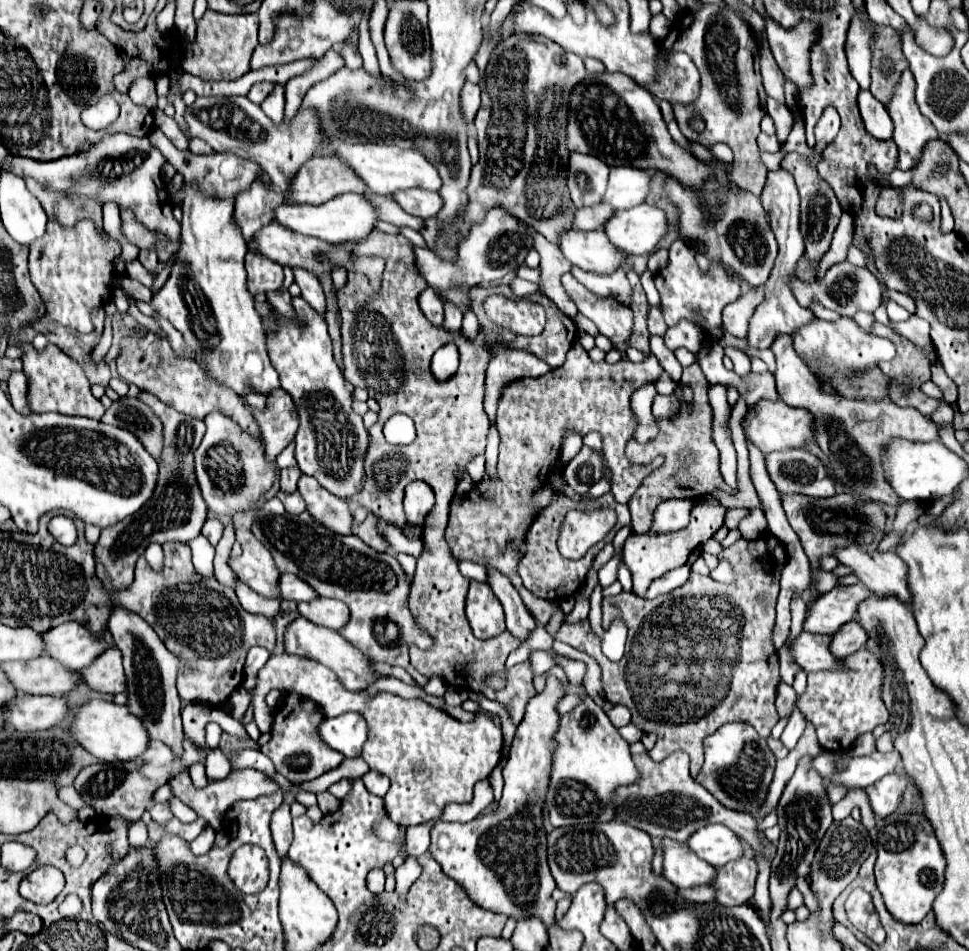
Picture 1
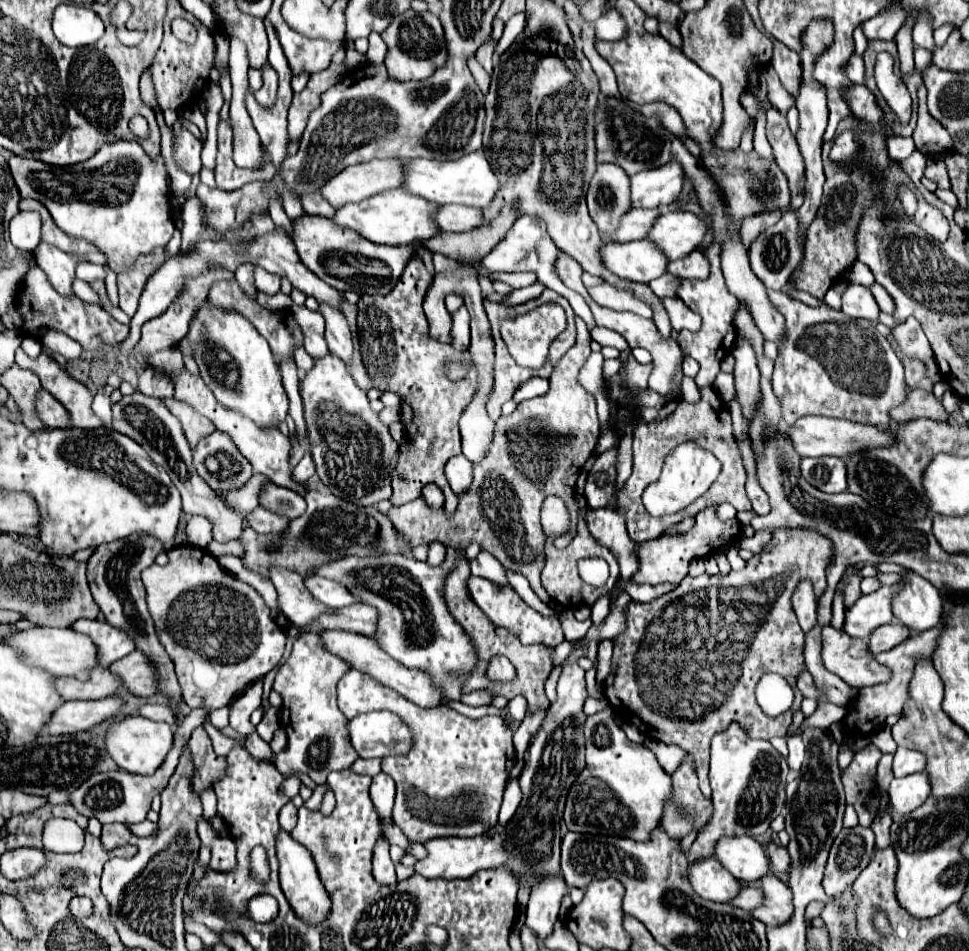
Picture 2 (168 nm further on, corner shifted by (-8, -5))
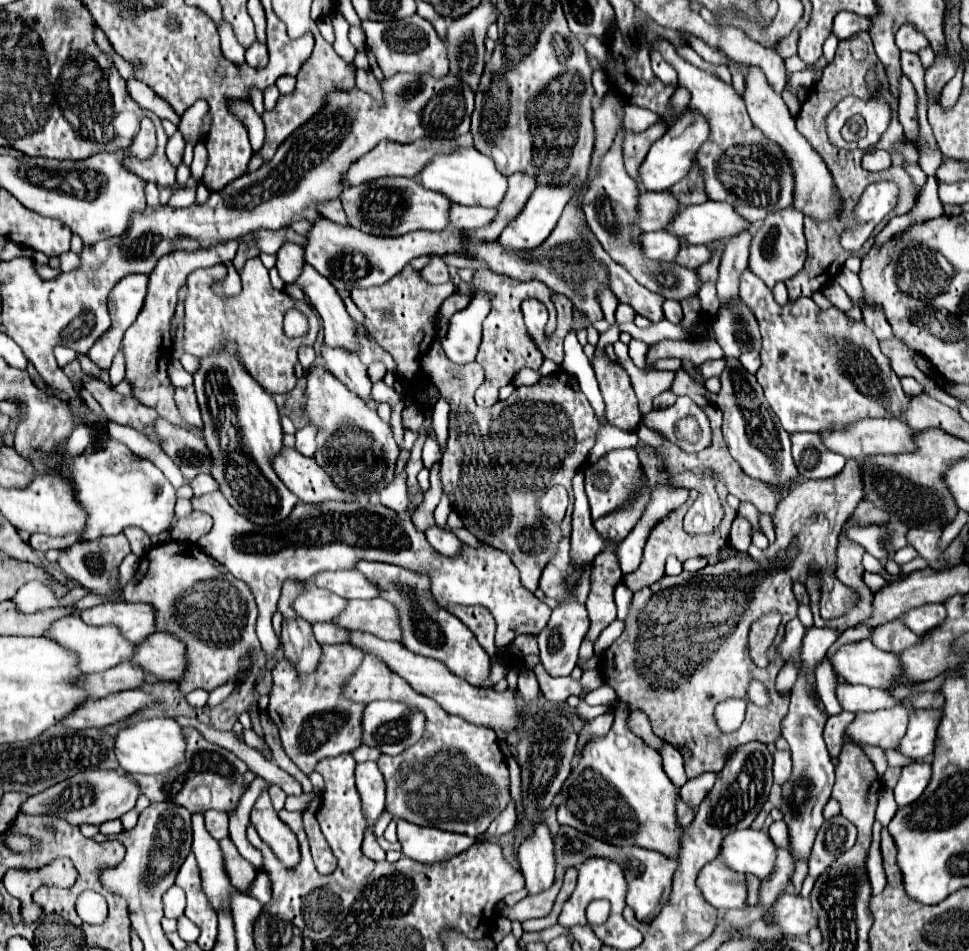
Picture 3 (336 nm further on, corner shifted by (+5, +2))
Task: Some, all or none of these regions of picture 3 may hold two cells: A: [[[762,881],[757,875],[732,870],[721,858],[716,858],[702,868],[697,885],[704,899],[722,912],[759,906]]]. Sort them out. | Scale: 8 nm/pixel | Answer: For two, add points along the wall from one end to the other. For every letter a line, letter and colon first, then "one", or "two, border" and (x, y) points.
A: two, border (745, 874), (746, 890), (747, 905)

